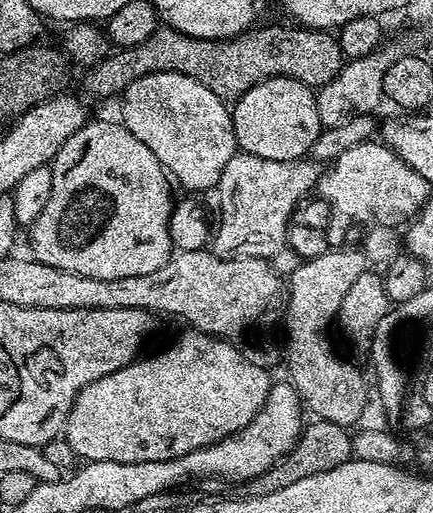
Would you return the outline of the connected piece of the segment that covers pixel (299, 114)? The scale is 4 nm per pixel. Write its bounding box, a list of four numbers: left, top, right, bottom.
[231,78,323,162]

